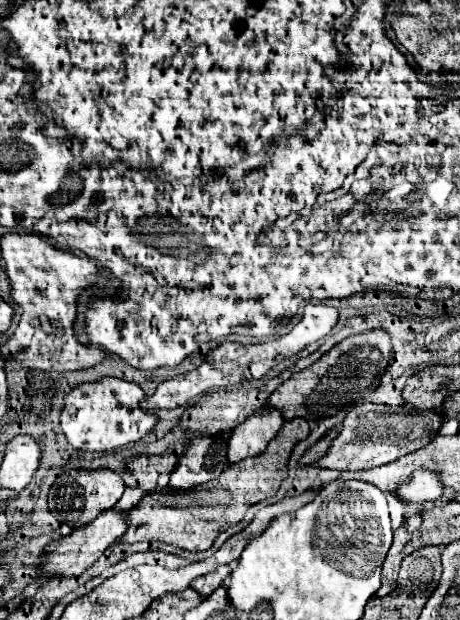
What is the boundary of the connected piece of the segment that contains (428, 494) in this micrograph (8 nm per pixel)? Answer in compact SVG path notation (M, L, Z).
M415 471L409 483L403 483L397 487L397 497L407 505L405 519L407 517L419 517L419 511L423 511L425 503L433 503L441 497L443 487L439 483L439 475L431 471Z

